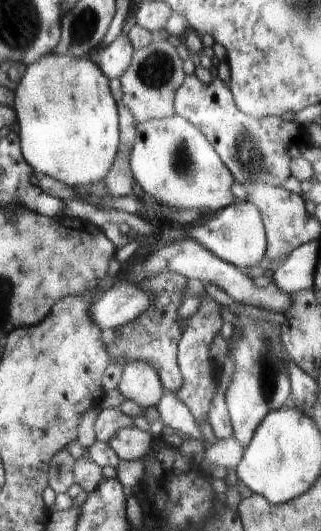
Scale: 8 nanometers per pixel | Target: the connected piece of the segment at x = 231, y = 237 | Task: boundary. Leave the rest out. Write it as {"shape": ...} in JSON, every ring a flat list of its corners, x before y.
{"shape":[[238,200,238,202,232,203,224,211,215,213,208,222,194,226,188,232,188,236,201,241,201,244,205,245,210,252,243,270,251,266,258,266,265,258,267,238,263,216,250,201]]}

